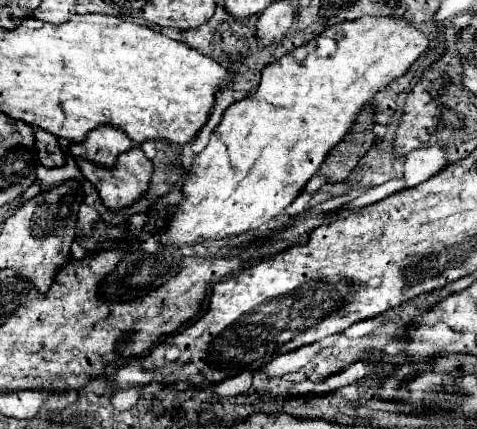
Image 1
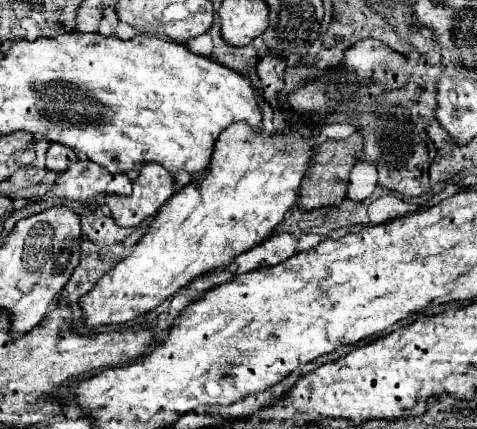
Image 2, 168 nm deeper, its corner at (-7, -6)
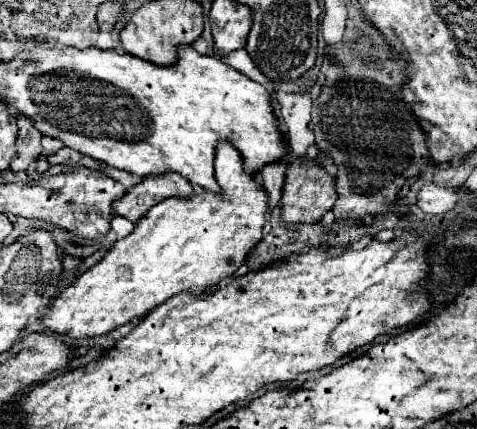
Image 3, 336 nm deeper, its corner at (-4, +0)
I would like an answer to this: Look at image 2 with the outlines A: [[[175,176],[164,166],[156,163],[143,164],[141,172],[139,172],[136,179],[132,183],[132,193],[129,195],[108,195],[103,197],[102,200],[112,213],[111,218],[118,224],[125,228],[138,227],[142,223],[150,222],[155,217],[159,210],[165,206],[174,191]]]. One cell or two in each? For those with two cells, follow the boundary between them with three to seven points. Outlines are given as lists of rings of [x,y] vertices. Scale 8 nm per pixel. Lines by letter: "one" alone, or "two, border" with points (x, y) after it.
A: one

